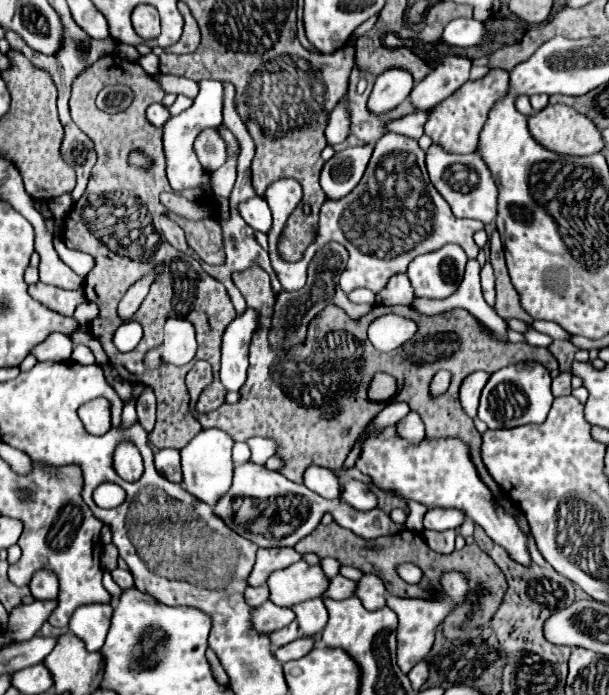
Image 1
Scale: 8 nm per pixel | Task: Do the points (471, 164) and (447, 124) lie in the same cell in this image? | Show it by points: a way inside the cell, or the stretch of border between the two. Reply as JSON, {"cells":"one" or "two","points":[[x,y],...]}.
{"cells":"two","points":[[433,143],[437,144],[438,146],[441,146],[446,152],[452,154],[466,155],[474,153],[476,151]]}

